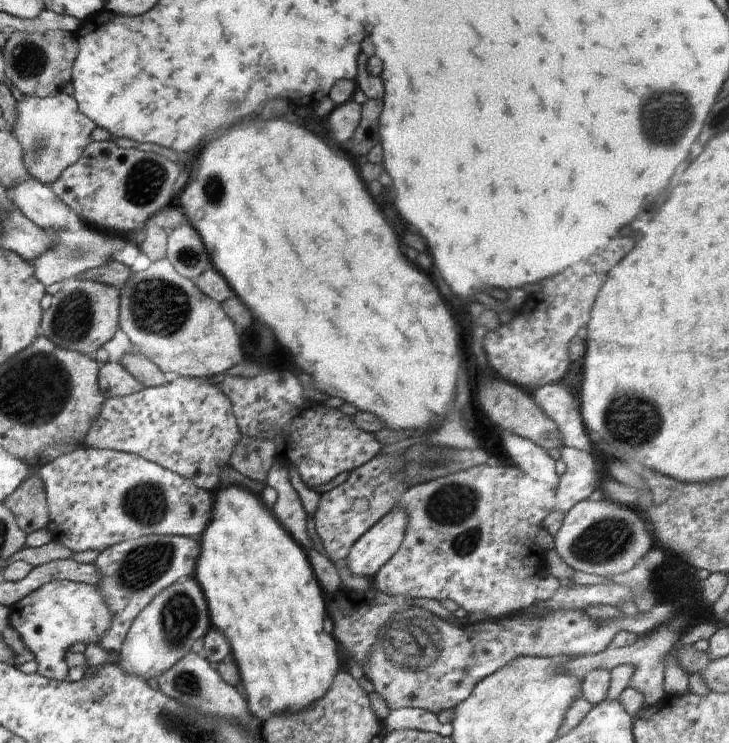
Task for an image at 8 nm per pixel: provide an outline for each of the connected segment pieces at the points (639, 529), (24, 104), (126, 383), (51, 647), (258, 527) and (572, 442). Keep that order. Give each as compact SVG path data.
M610 499L576 503L564 518L555 536L555 551L574 570L606 577L628 572L655 544L651 522L635 507L619 505Z
M64 91L44 98L24 95L16 103L16 116L10 132L21 144L23 161L29 176L42 184L51 185L61 172L77 163L85 148L94 142L90 134L97 125L81 111L76 97Z
M104 363L99 380L106 398L131 395L143 389L142 383L120 363Z
M51 580L10 608L9 626L16 630L23 644L33 654L38 664L36 673L50 680L68 681L68 648L76 642L98 644L111 627L112 615L98 586Z
M237 485L224 486L214 492L214 502L213 519L198 539L201 546L201 553L199 554L194 572L194 577L199 582L208 605L212 627L218 629L227 638L231 646L231 653L234 655L239 670L240 682L242 682L244 690L246 690L246 702L250 713L261 722L264 722L270 717L282 715L283 713L299 713L307 709L310 705L313 705L328 692L336 673L340 671L340 660L336 651L338 650L336 638L332 634L324 633L322 629L324 619L328 616L324 590L313 573L306 550L280 524L279 520L272 513L272 509L265 507L265 504L260 500L259 494L257 495L251 490L248 490L248 488Z
M564 381L550 383L535 388L532 398L538 406L552 419L559 428L563 438L563 446L576 447L590 453L592 441L581 419L578 396L574 396L572 387Z

